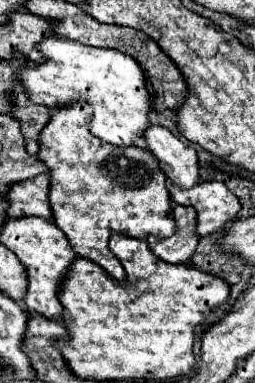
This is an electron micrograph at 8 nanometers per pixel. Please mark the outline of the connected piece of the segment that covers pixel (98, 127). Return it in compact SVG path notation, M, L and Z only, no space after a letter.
M48 37L38 45L38 51L44 57L44 63L26 63L16 71L18 81L22 83L28 99L32 103L44 105L44 107L58 107L58 105L68 105L74 99L82 99L92 107L92 117L90 117L90 133L96 135L98 139L104 139L112 145L138 145L142 139L144 129L150 125L148 113L152 111L152 99L150 91L146 87L144 71L136 61L120 51L112 49L98 49L98 47L88 47L72 39L64 37Z

